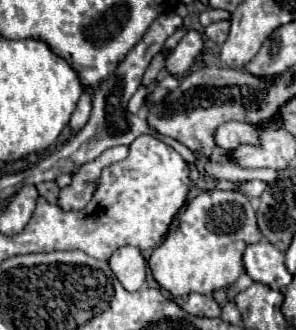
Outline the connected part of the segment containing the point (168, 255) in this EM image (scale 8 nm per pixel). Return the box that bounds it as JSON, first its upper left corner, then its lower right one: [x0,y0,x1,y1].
[149,191,261,297]

